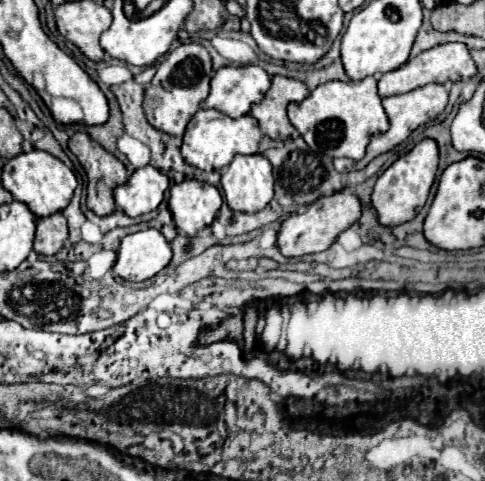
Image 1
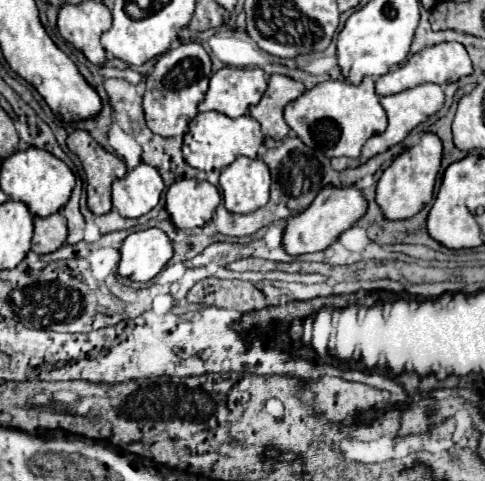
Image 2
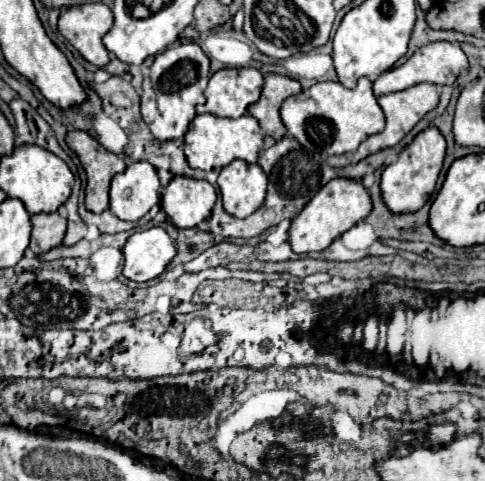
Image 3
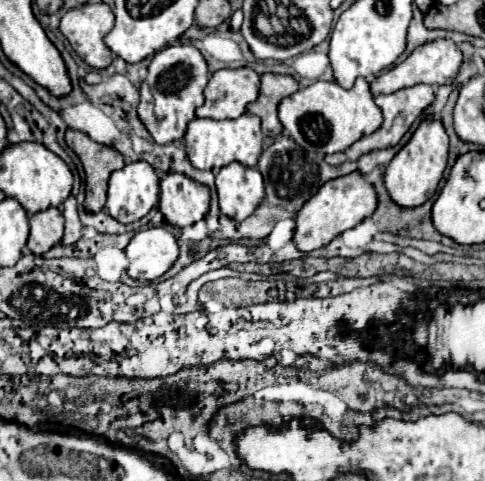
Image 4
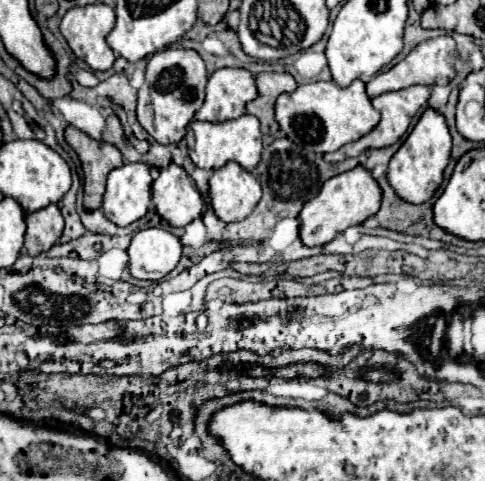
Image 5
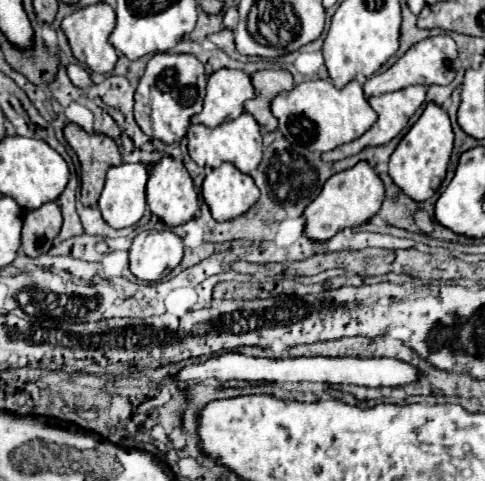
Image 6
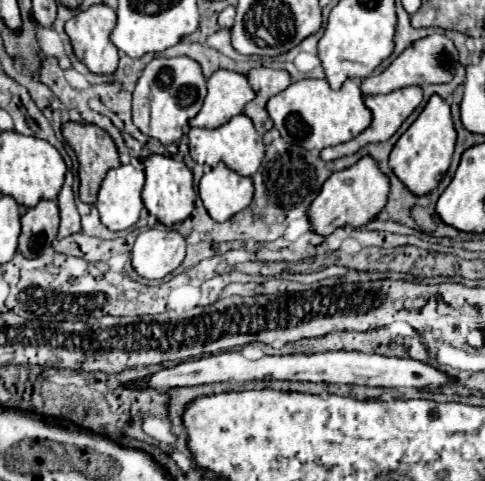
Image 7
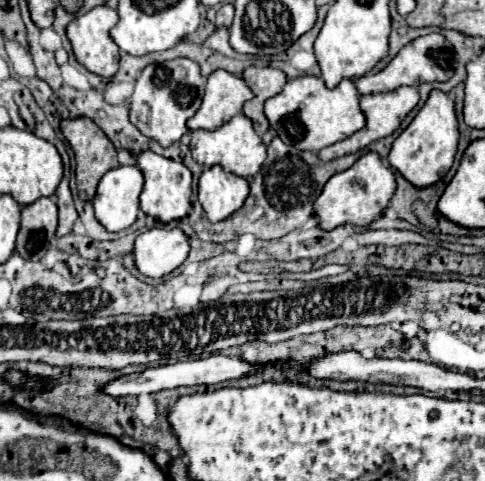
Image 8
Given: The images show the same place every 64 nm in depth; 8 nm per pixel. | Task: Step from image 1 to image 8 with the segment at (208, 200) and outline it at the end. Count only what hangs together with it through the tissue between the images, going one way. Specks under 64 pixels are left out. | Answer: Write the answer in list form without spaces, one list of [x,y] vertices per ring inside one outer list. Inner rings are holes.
[[[150,150],[140,152],[140,154],[132,154],[134,164],[142,170],[144,174],[144,190],[140,194],[140,208],[146,216],[152,216],[158,222],[172,222],[172,220],[180,220],[188,214],[190,210],[190,198],[192,198],[192,172],[182,164],[182,162],[174,162],[170,158],[158,156]]]

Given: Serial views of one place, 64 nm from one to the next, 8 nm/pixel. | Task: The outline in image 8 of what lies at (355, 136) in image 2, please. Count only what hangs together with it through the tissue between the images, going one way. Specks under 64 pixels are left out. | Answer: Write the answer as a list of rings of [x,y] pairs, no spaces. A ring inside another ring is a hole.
[[[300,76],[288,80],[280,94],[266,100],[264,114],[270,126],[282,138],[282,142],[298,150],[322,150],[364,128],[364,114],[360,110],[358,100],[360,94],[354,82],[348,78],[344,78],[336,88],[330,90],[324,86],[322,78]]]

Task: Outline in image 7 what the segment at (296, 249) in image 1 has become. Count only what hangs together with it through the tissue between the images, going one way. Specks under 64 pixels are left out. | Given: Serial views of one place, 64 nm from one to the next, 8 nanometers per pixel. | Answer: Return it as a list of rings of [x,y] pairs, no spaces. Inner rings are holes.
[[[364,156],[354,166],[340,170],[340,172],[334,172],[324,182],[318,198],[310,206],[308,216],[310,216],[314,232],[328,236],[336,228],[342,228],[346,224],[350,224],[354,228],[366,226],[386,206],[388,192],[390,192],[390,178],[378,168],[378,164],[372,160],[372,156]]]

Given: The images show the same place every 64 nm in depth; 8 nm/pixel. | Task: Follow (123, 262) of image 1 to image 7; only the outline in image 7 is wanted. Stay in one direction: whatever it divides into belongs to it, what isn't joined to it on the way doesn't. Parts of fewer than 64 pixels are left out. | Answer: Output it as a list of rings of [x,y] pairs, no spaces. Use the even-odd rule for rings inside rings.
[[[154,227],[136,236],[132,248],[134,270],[148,280],[158,280],[176,270],[186,256],[186,240],[178,230]]]

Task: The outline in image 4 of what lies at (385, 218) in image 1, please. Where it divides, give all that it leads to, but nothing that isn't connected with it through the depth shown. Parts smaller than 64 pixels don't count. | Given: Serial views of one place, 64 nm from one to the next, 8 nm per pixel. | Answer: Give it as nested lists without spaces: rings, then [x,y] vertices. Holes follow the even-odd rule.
[[[426,118],[420,122],[408,144],[390,160],[384,174],[384,184],[398,206],[414,208],[434,196],[448,162],[448,146],[450,146],[448,134],[440,120]]]

